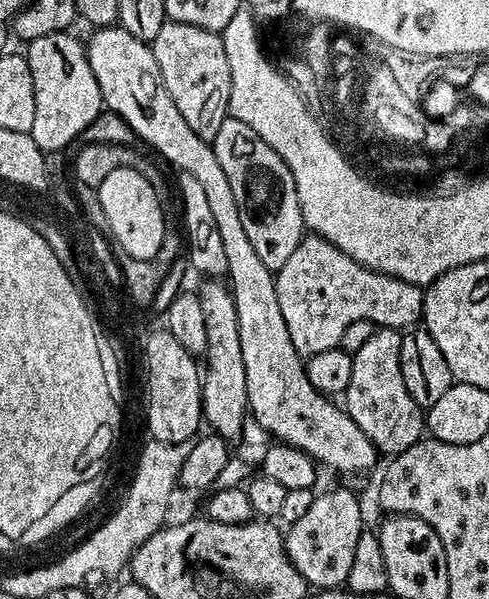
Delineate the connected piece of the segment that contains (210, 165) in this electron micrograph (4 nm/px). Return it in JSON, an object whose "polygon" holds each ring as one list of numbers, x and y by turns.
{"polygon":[[100,27,93,33,96,34,92,38,87,38,86,48,90,71,94,71,94,79,98,79,101,102,126,119,137,138,153,145,176,171,194,175,210,202,210,212,214,214,214,224,222,239,222,251,226,251,226,281,238,311,238,339,242,339,242,363,246,363,246,395,251,420,253,417,272,439,298,447,321,466,329,465,340,473,364,473,374,468,378,454,374,443,362,435,362,427,358,427,335,400,310,387,304,361,294,343,290,343,290,331,286,331,286,319,282,319,282,307,278,307,273,270,258,259,258,251,254,251,254,243,250,243,242,227,238,203,226,180,226,171,222,171,222,163,218,163,218,155,211,144,198,139,186,119,178,115,178,107,160,78,151,44,134,39,130,31,119,27]]}

